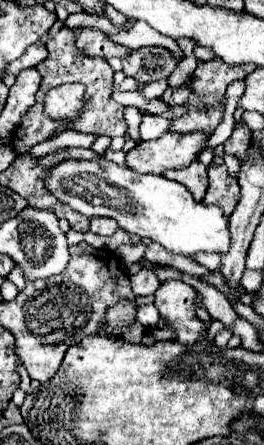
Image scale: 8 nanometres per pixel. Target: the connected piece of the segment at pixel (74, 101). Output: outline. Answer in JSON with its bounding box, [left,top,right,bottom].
[45,84,85,118]

